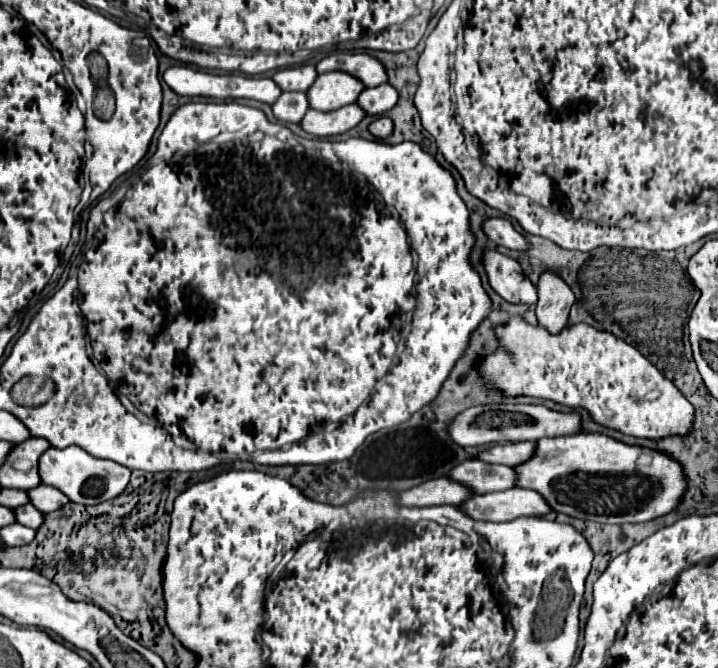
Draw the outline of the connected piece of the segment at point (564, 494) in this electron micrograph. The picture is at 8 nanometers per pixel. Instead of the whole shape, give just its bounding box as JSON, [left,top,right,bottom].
[514,433,684,523]

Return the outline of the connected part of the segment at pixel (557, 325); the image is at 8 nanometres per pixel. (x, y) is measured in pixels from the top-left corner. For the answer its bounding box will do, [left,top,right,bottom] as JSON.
[536,271,574,333]

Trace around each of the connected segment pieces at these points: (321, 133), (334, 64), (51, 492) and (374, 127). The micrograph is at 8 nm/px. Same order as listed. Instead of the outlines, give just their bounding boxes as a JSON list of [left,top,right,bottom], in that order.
[[300,103,366,137],[316,53,386,87],[28,485,68,513],[368,117,392,139]]

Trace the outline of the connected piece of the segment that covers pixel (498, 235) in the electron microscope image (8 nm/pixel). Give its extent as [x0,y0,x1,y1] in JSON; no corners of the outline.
[482,217,528,249]

